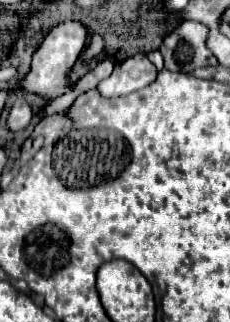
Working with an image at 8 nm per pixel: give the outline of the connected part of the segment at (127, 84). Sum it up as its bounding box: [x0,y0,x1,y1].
[97,55,157,97]

